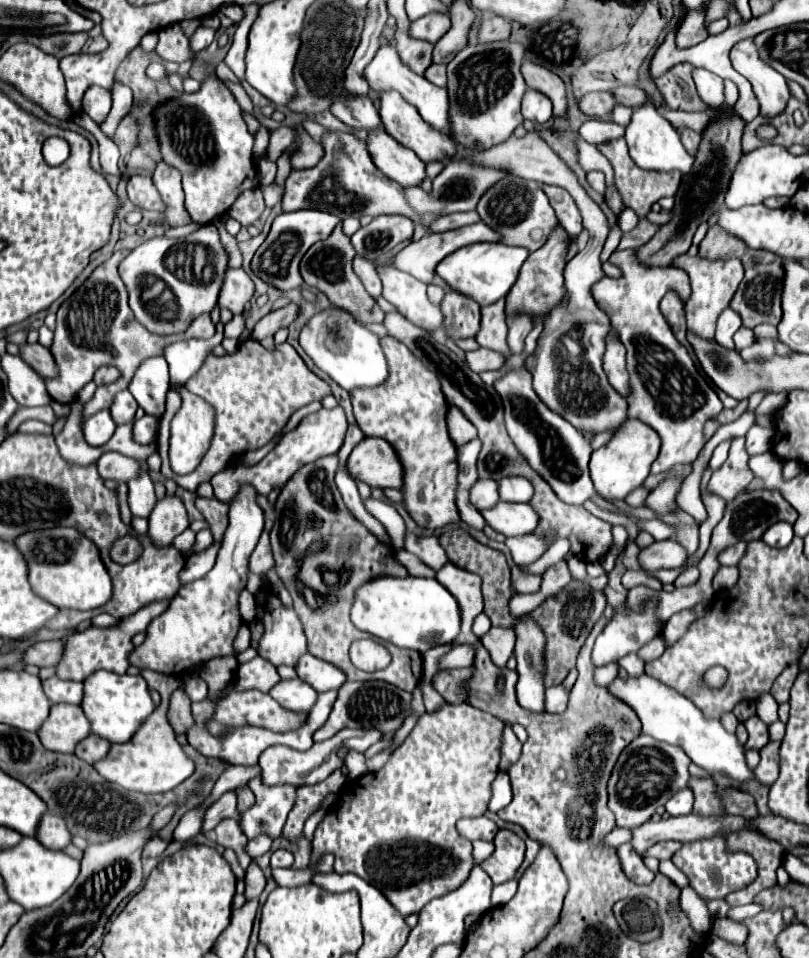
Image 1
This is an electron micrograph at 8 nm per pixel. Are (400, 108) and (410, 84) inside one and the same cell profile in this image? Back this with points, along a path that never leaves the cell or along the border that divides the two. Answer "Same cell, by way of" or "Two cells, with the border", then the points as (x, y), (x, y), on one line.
Two cells, with the border (378, 93), (385, 90), (398, 91), (408, 103), (416, 107), (422, 119), (429, 126), (432, 126), (437, 132), (453, 138)

